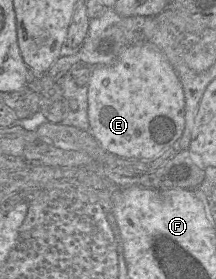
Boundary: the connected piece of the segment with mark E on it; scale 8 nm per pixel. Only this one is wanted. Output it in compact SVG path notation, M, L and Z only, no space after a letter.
M137 42L111 63L91 67L89 131L102 148L123 159L151 160L181 137L185 126L183 87L174 67L155 45Z

